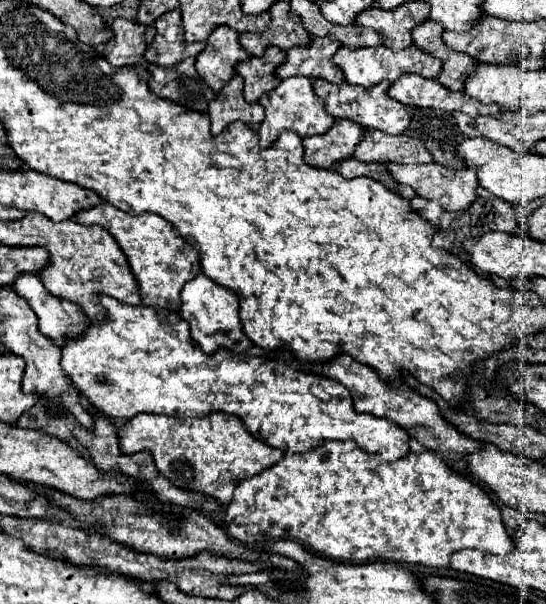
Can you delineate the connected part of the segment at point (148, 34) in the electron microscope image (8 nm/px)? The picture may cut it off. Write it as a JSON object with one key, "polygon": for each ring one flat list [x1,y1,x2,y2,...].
{"polygon":[[115,19,111,31,115,37,105,43,103,55,113,67,135,67,141,65,147,47,155,37,155,29,143,23,133,23,127,19]]}

